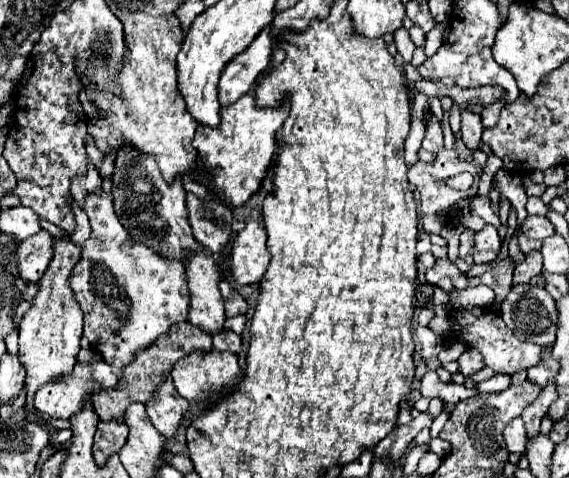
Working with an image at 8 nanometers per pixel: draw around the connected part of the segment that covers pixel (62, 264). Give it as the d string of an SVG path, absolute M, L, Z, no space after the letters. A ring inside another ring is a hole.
M55 240L55 256L39 282L41 290L31 300L33 308L19 322L19 358L27 374L25 376L25 394L27 394L25 412L27 412L29 422L41 420L39 412L33 406L33 398L37 390L45 382L53 382L53 378L63 378L63 376L73 374L75 356L81 350L79 340L83 336L83 314L69 288L69 274L79 258L81 258L81 246L75 246L73 242Z

